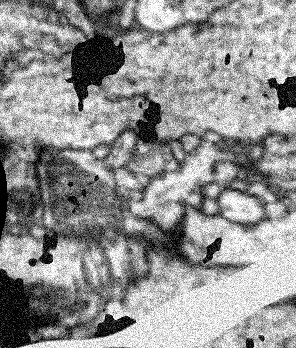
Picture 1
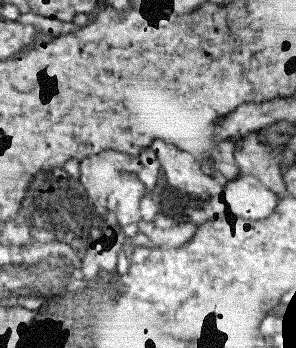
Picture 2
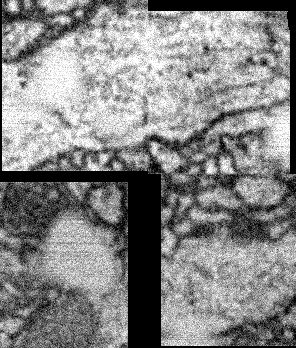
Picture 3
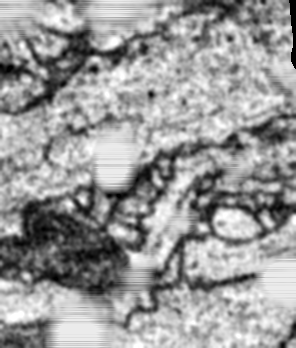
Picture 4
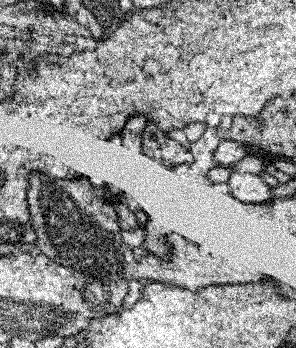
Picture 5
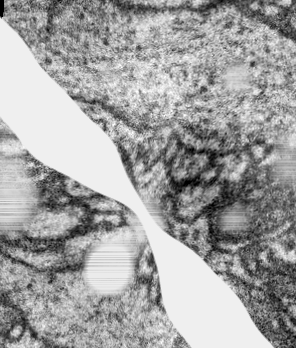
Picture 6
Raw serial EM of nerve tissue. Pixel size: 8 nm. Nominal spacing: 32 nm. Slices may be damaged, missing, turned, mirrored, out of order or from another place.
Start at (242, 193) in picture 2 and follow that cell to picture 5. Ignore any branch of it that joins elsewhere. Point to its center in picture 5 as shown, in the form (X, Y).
(249, 189)

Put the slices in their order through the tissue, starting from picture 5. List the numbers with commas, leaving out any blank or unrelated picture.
5, 1, 4, 6, 3, 2

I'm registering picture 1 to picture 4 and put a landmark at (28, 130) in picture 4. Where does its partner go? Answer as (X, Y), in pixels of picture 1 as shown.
(57, 76)

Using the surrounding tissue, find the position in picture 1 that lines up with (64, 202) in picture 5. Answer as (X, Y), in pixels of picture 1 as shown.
(67, 168)

